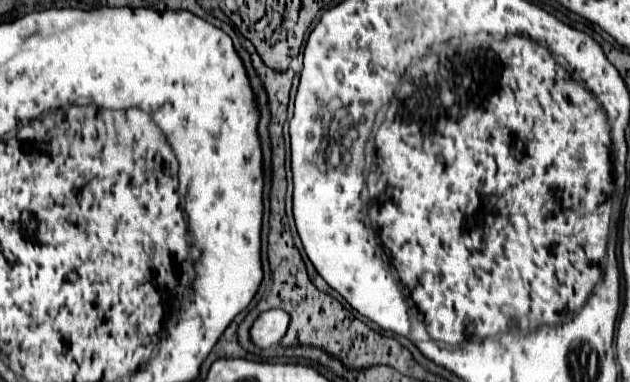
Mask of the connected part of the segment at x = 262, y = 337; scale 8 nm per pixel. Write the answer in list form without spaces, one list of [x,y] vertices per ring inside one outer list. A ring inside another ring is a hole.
[[[271,309],[261,313],[249,331],[253,345],[257,345],[259,349],[269,349],[271,345],[277,345],[285,335],[287,325],[289,325],[289,315],[281,309]]]

